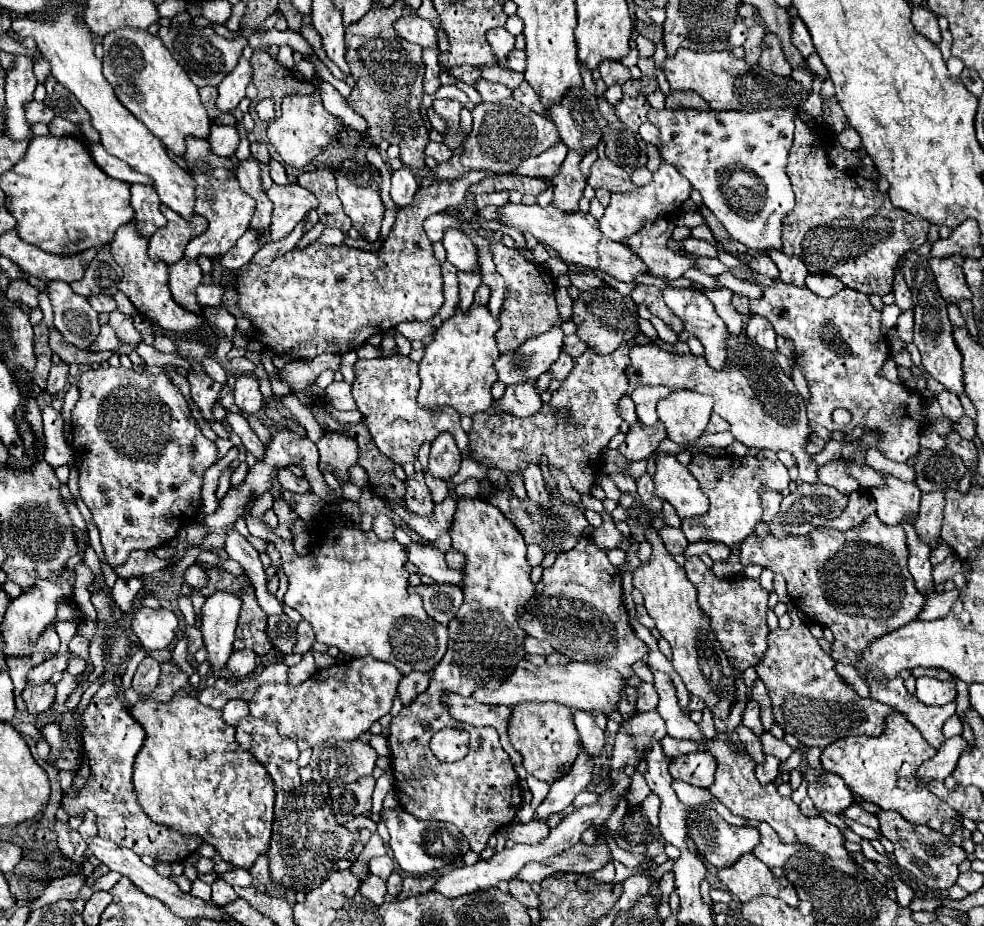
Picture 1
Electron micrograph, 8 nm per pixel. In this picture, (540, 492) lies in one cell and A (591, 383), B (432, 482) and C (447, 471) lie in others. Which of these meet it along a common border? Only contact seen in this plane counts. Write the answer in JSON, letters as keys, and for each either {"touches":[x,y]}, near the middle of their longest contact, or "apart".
{"A":{"touches":[528,465]},"B":"apart","C":"apart"}

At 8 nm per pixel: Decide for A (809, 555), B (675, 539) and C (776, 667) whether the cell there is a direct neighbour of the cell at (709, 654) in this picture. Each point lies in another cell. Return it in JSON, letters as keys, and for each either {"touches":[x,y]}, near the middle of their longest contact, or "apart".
{"A":"apart","B":{"touches":[664,544]},"C":"apart"}

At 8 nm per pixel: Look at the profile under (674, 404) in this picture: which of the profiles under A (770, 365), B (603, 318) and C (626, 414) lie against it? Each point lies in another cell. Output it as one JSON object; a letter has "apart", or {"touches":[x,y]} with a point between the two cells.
{"A":{"touches":[698,392]},"B":"apart","C":"apart"}

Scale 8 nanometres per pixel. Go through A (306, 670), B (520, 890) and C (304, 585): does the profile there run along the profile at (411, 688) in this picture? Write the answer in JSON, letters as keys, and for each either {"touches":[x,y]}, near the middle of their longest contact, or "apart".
{"A":"apart","B":"apart","C":{"touches":[418,671]}}

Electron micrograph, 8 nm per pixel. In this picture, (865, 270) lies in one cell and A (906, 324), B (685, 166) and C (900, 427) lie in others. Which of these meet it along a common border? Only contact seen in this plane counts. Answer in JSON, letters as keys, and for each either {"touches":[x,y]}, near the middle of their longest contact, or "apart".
{"A":"apart","B":{"touches":[790,182]},"C":{"touches":[857,290]}}

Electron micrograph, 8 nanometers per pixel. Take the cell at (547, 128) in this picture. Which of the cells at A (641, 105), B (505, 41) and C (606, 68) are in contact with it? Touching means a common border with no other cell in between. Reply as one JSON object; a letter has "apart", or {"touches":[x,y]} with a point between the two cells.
{"A":"apart","B":"apart","C":"apart"}

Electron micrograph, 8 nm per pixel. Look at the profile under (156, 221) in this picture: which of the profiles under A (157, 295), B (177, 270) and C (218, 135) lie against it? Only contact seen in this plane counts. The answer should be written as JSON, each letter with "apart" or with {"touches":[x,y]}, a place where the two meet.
{"A":{"touches":[139,230]},"B":"apart","C":"apart"}

